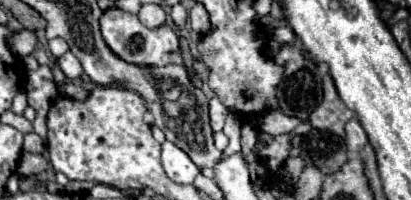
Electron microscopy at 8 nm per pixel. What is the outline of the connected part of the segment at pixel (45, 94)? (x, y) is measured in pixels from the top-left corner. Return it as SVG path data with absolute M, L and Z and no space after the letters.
M40 66L40 70L30 72L24 78L24 88L28 94L28 104L36 110L34 132L46 138L46 114L50 110L52 100L58 96L56 84L52 80L52 72L48 66Z

